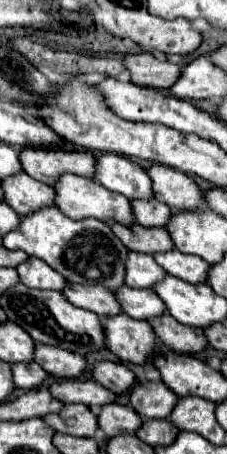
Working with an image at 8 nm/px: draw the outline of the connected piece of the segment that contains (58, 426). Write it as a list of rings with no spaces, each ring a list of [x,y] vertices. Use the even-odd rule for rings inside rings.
[[[65,404],[65,408],[59,414],[47,414],[43,418],[55,432],[71,434],[71,436],[93,436],[97,430],[97,420],[91,408],[85,404]]]

